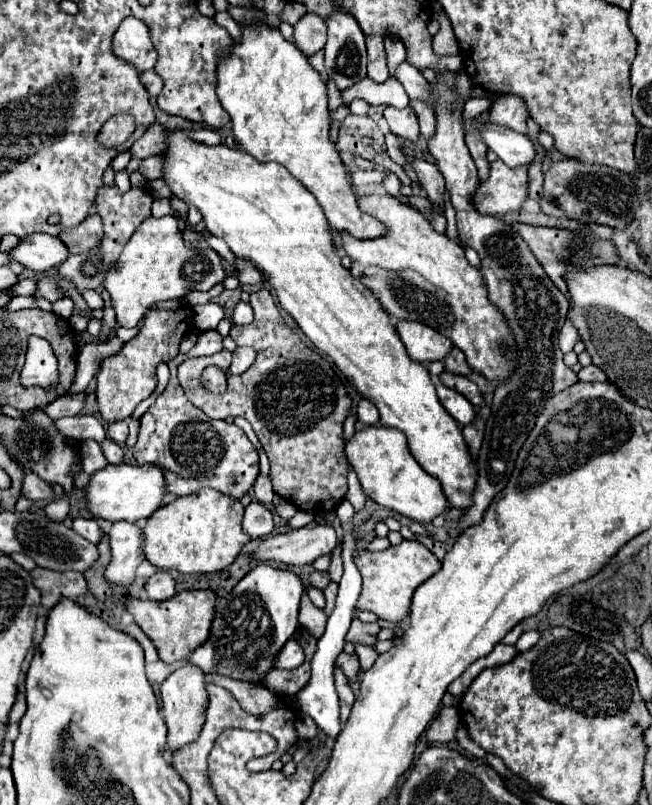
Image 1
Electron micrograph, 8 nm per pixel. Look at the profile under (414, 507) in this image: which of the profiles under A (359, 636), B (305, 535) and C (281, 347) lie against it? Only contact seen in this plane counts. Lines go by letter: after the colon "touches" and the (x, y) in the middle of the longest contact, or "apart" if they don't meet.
A: apart
B: apart
C: touches (344, 455)

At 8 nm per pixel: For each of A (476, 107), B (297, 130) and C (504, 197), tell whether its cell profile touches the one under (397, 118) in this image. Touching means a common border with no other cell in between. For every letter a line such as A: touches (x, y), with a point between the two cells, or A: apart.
A: apart
B: apart
C: apart

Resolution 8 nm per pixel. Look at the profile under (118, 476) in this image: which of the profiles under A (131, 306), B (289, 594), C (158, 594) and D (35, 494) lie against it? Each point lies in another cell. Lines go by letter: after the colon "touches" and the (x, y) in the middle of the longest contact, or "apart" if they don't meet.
A: apart
B: apart
C: apart
D: apart

